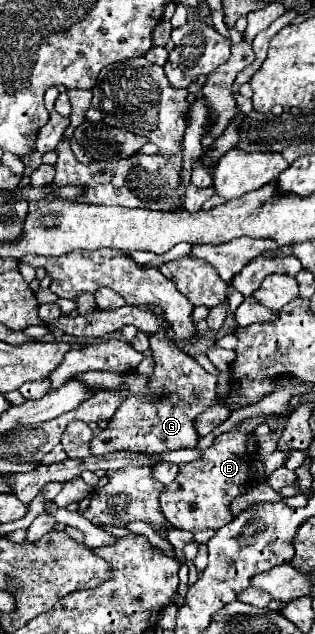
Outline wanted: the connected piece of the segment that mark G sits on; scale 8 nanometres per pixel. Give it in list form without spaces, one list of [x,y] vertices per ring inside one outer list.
[[[156,331],[154,335],[150,335],[150,349],[156,361],[150,389],[162,391],[162,399],[156,401],[140,397],[124,399],[114,417],[108,421],[108,427],[100,431],[100,435],[94,435],[92,455],[106,455],[116,451],[166,453],[174,449],[196,447],[198,433],[194,431],[194,417],[214,405],[216,375],[206,373],[190,355],[178,349],[178,345],[168,337],[166,331]]]

